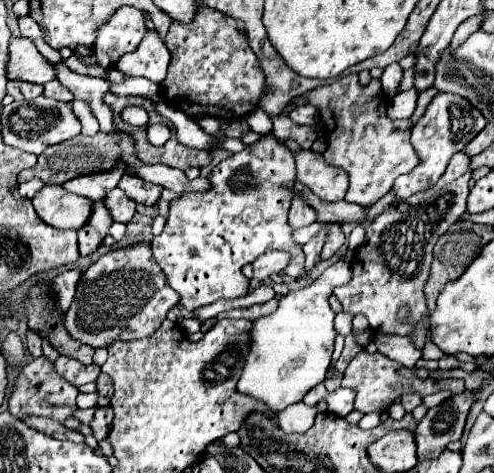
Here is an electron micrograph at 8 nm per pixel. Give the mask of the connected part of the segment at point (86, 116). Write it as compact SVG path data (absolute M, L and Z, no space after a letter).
M74 101L72 103L72 109L76 111L76 115L80 117L80 123L82 123L82 133L84 135L94 135L98 131L98 121L96 117L92 115L92 109L88 107L86 101Z

